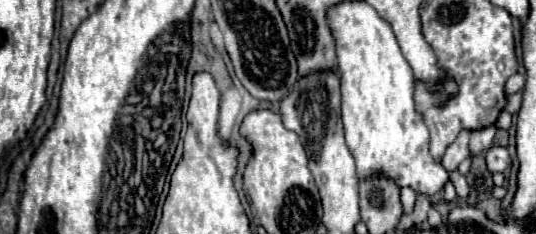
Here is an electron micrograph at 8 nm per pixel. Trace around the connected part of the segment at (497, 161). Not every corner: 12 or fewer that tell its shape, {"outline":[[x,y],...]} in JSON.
{"outline":[[491,147],[485,163],[491,173],[505,171],[511,159],[505,147]]}

